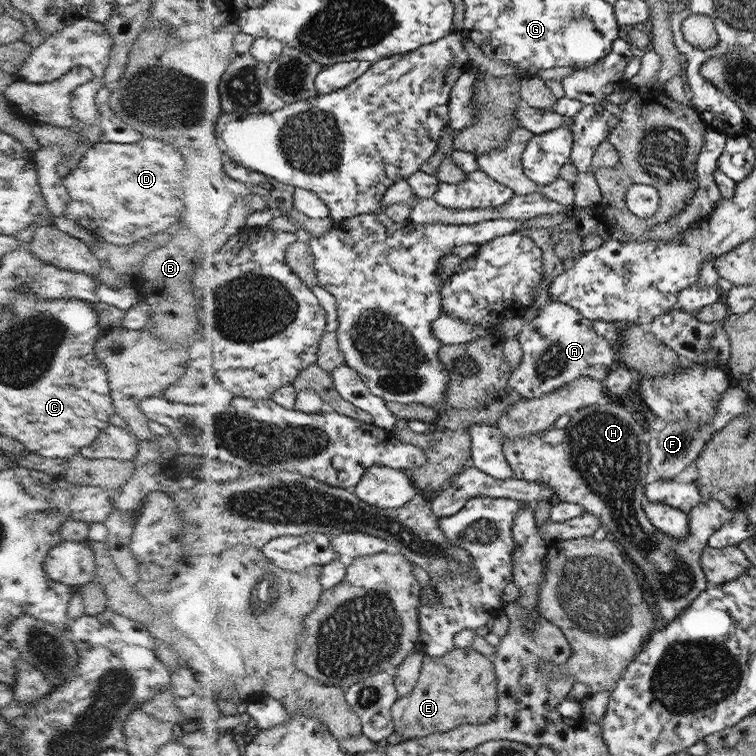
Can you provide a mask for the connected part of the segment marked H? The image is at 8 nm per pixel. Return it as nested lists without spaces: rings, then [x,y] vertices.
[[[609,403],[602,408],[598,404],[586,406],[570,415],[570,422],[562,429],[503,442],[503,453],[512,467],[513,478],[545,484],[555,492],[555,501],[579,504],[586,512],[600,517],[609,537],[622,544],[634,562],[654,614],[663,624],[675,620],[708,587],[702,567],[703,550],[707,548],[708,538],[728,524],[736,510],[716,499],[701,501],[687,513],[690,533],[685,539],[664,534],[650,524],[651,519],[646,518],[643,509],[649,446],[644,440],[644,428],[634,414]]]

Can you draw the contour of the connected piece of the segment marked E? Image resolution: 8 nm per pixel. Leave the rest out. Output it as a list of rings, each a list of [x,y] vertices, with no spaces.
[[[472,647],[454,648],[448,656],[426,654],[420,684],[408,696],[401,696],[394,705],[397,732],[408,742],[436,734],[448,734],[457,726],[468,723],[484,724],[495,718],[499,710],[496,674],[490,658]]]

